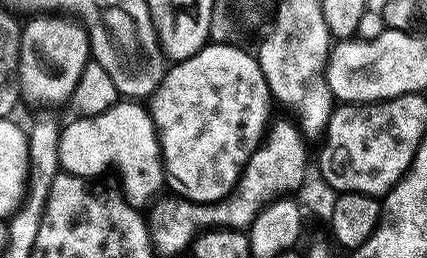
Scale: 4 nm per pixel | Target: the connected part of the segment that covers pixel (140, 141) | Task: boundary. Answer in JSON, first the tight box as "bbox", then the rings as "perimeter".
{"bbox":[60,102,166,200],"perimeter":[[[118,102],[97,116],[72,118],[69,124],[65,123],[60,133],[61,169],[69,176],[96,178],[92,176],[106,171],[113,164],[124,179],[125,189],[137,188],[144,200],[159,197],[160,187],[166,181],[160,137],[156,134],[151,111],[140,104],[143,103]]]}

